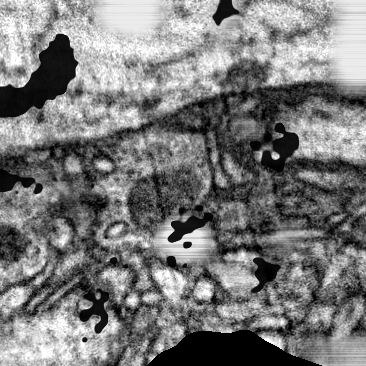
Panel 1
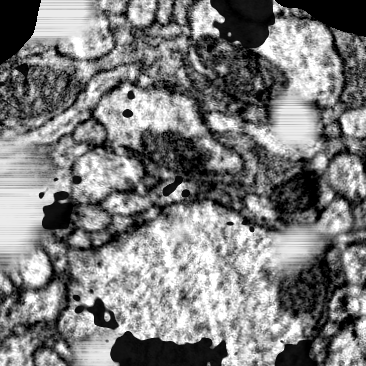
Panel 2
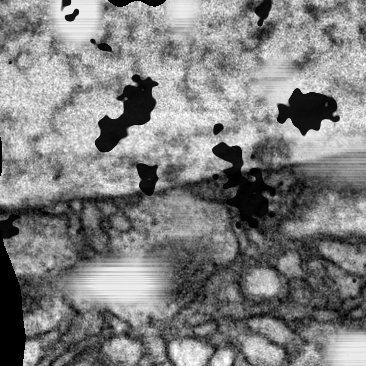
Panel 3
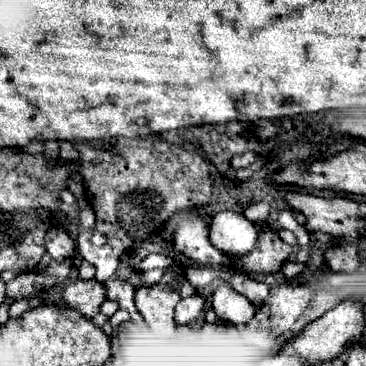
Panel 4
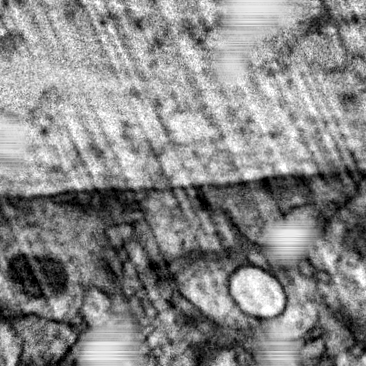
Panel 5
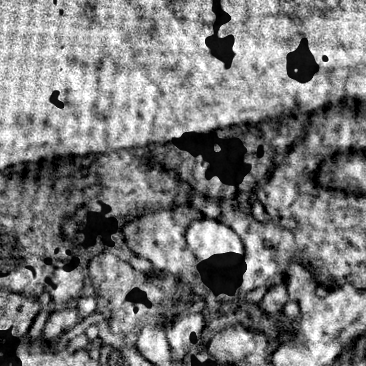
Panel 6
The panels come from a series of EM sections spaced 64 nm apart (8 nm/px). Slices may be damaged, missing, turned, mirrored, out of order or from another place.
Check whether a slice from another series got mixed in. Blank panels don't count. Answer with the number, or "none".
2

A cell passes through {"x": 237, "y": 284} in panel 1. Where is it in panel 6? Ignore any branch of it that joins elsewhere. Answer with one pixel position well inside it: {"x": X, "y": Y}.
{"x": 230, "y": 347}

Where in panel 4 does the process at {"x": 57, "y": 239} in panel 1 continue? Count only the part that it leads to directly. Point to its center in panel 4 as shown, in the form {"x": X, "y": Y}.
{"x": 60, "y": 246}

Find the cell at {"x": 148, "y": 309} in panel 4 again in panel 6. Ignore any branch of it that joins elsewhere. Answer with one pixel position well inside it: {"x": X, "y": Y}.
{"x": 152, "y": 344}

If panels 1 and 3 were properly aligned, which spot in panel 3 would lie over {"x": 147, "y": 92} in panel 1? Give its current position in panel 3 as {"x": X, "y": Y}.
{"x": 173, "y": 158}

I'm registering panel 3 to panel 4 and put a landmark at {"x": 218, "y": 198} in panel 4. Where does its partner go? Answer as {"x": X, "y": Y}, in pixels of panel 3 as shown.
{"x": 247, "y": 249}

